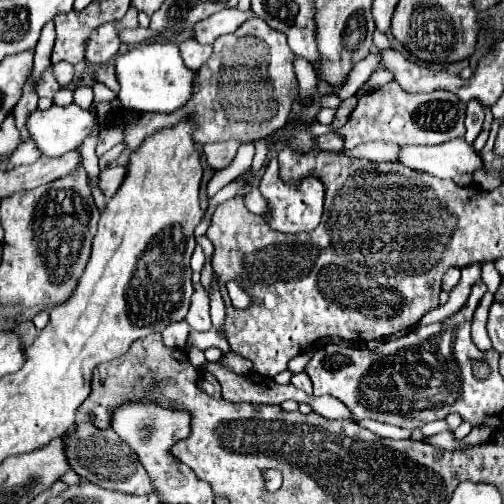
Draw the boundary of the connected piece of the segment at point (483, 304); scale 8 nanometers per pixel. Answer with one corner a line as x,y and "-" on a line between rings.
486,292
486,294
482,296
482,300
480,300
480,304
478,304
476,312
474,312
472,340
474,340
474,344
476,344
480,350
488,350
488,348
492,348
490,338
488,338
488,334
486,334
486,318
488,318
488,308
490,308
492,300
494,300
494,298
492,298
492,294
490,294
490,292

